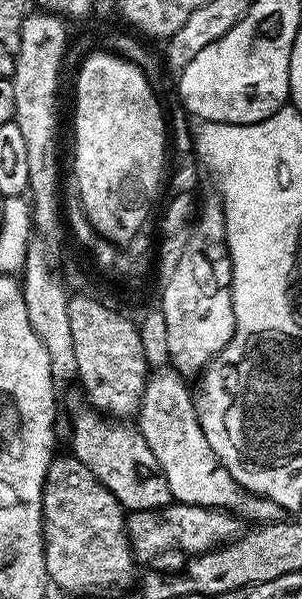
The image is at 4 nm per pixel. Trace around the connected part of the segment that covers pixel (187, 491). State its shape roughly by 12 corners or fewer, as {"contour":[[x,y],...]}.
{"contour":[[153,371],[139,432],[175,503],[254,524],[284,508],[240,488],[181,373]]}

